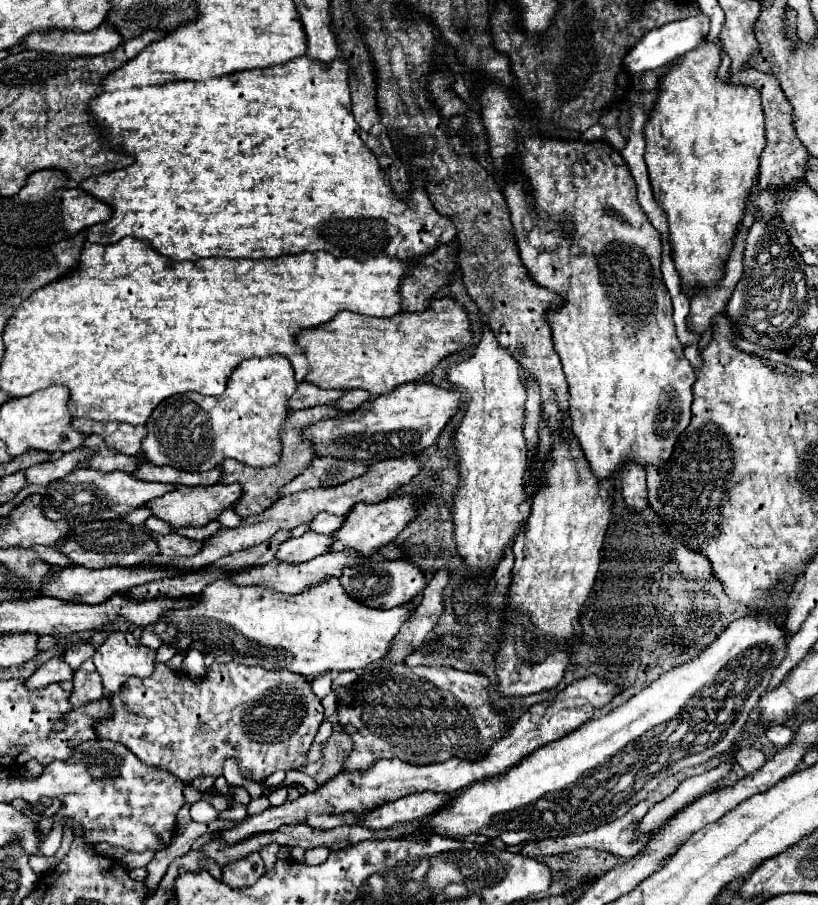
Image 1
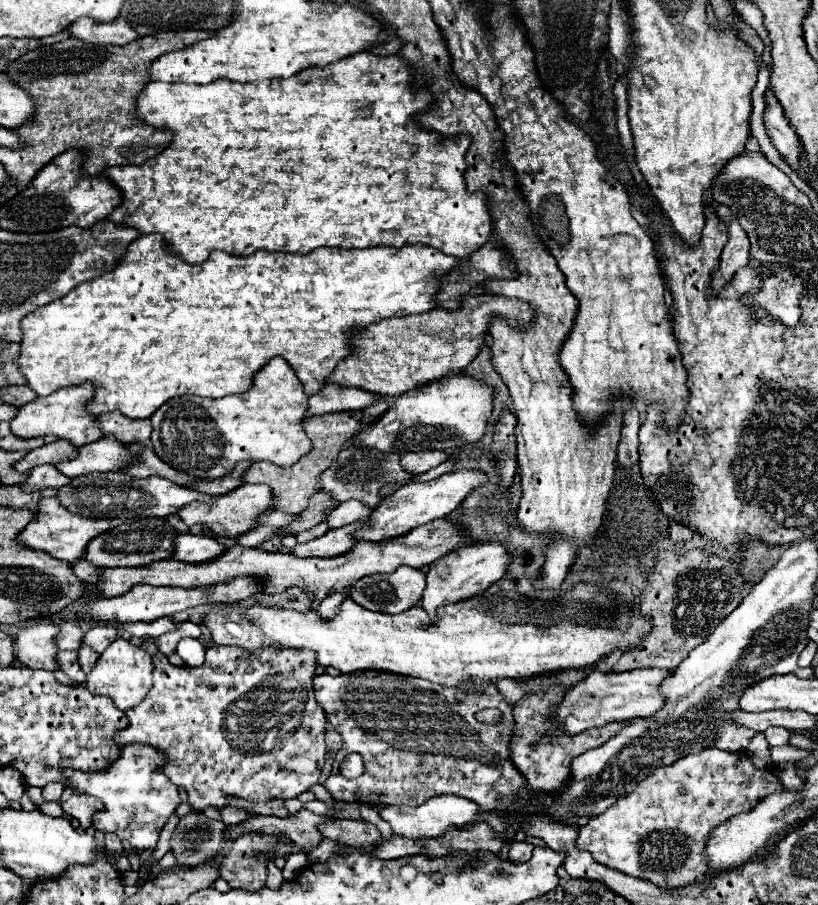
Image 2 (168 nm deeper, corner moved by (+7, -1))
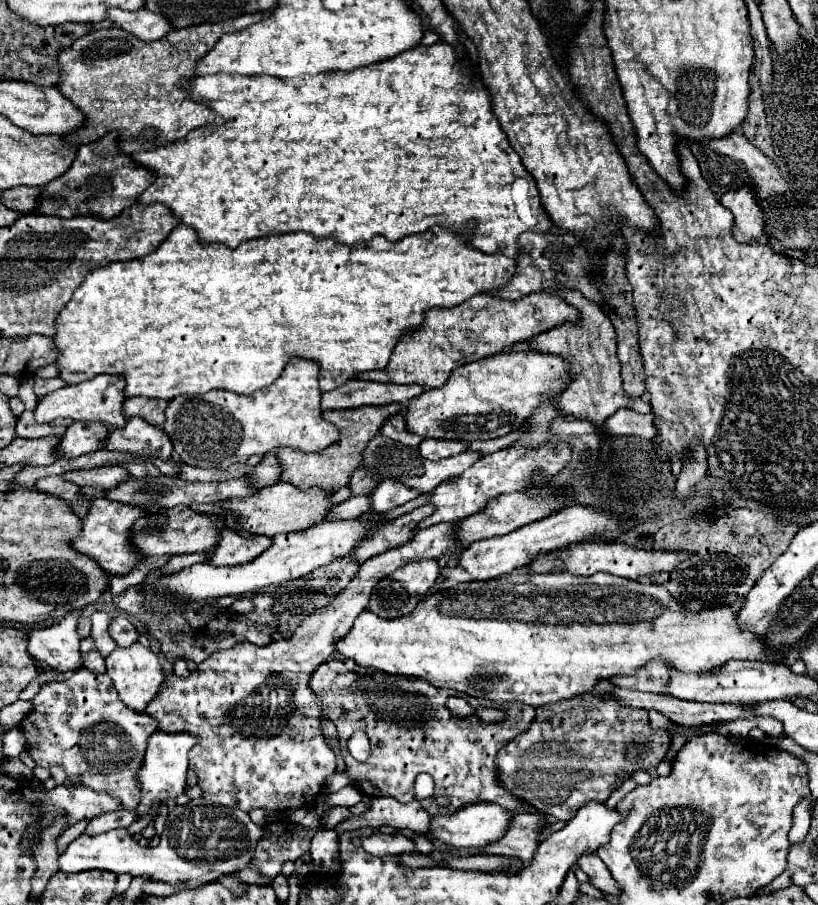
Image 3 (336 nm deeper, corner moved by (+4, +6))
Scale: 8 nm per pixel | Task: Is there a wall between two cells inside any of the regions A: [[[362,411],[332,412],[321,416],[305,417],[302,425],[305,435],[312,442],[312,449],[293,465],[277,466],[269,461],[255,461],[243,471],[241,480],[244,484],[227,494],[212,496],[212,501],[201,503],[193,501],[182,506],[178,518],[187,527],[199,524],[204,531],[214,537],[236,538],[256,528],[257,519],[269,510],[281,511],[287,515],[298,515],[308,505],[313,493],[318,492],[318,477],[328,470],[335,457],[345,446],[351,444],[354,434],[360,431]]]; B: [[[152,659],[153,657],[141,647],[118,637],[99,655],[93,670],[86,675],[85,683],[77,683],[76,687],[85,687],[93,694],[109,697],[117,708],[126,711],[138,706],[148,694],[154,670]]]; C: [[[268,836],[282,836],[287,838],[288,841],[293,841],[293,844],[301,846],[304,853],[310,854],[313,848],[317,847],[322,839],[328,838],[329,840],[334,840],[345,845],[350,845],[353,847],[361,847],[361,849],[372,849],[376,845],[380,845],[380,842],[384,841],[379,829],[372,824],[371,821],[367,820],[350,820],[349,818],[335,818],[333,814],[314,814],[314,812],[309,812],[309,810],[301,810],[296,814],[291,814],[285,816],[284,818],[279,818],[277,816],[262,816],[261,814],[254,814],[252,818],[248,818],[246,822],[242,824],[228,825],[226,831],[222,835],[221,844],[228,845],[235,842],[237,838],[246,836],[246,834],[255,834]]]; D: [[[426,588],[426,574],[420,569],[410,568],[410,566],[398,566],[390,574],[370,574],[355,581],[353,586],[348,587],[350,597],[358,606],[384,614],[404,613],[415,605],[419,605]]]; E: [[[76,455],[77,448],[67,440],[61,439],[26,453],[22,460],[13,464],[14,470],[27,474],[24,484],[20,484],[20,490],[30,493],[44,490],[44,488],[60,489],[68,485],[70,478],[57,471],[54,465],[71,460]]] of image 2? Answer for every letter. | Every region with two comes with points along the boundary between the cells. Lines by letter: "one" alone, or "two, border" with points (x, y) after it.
A: two, border (244, 483), (266, 483), (270, 487), (273, 500), (271, 509)
B: one
C: two, border (332, 818), (324, 821), (317, 828), (322, 838)
D: one
E: two, border (53, 465), (47, 463), (34, 465), (27, 473)

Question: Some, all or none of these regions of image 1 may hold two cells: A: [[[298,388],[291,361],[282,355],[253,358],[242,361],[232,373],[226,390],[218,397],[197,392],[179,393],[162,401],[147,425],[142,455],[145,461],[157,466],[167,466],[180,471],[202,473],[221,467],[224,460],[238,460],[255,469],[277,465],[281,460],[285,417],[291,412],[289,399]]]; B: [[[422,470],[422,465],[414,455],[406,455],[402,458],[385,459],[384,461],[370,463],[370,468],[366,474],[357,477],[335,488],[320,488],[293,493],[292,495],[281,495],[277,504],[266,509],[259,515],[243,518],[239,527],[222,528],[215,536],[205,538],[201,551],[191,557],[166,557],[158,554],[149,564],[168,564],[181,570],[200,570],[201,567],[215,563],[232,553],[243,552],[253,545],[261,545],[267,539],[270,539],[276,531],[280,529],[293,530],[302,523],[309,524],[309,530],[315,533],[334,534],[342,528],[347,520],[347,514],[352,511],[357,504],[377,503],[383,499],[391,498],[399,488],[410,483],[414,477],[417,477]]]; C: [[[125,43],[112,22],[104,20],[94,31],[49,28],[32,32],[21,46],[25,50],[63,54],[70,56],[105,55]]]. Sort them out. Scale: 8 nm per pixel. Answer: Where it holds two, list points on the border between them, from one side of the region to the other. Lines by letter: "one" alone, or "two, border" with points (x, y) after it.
A: one
B: two, border (345, 515), (343, 513), (321, 511), (308, 523)
C: one

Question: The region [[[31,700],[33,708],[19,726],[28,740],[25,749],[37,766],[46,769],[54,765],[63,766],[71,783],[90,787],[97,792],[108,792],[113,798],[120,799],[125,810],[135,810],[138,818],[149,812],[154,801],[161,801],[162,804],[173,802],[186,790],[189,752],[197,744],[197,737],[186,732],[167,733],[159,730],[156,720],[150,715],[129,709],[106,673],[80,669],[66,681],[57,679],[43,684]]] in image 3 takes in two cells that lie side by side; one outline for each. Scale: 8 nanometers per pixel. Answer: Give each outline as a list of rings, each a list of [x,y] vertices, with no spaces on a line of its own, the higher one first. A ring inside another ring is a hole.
[[[85,668],[76,671],[66,681],[57,679],[43,684],[31,700],[33,708],[20,721],[19,726],[28,740],[25,749],[36,765],[46,769],[54,765],[63,766],[71,783],[90,787],[97,792],[108,792],[113,798],[120,799],[125,810],[136,810],[141,799],[137,771],[144,764],[149,736],[159,730],[156,720],[145,712],[129,709],[120,699],[112,679],[106,673],[94,673]]]
[[[157,730],[149,736],[147,751],[144,756],[144,764],[137,771],[137,782],[141,787],[140,804],[137,804],[135,812],[138,818],[143,817],[149,811],[154,801],[162,804],[173,802],[178,795],[186,790],[186,775],[189,771],[189,752],[197,744],[197,737],[189,733],[167,733]]]

